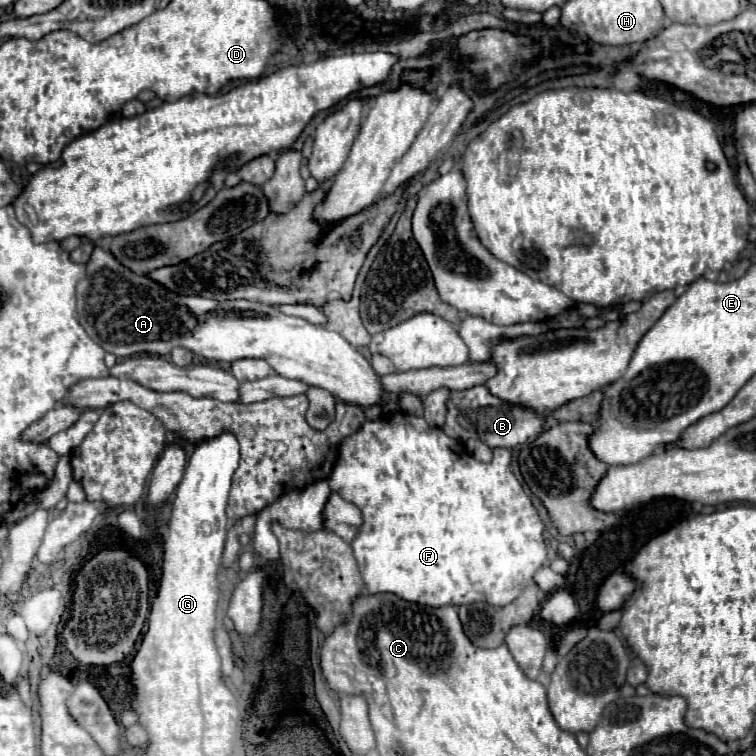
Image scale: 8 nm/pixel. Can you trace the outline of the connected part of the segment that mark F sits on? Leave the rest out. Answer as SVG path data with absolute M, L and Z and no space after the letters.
M408 413L366 421L362 431L346 437L328 485L362 511L364 521L354 537L352 551L366 591L370 595L392 593L404 601L428 607L458 607L480 601L488 605L512 603L546 561L546 543L542 537L544 525L514 477L510 459L508 449L494 449L494 459L480 463L464 451L460 441L450 439L442 429L432 429L422 417Z

